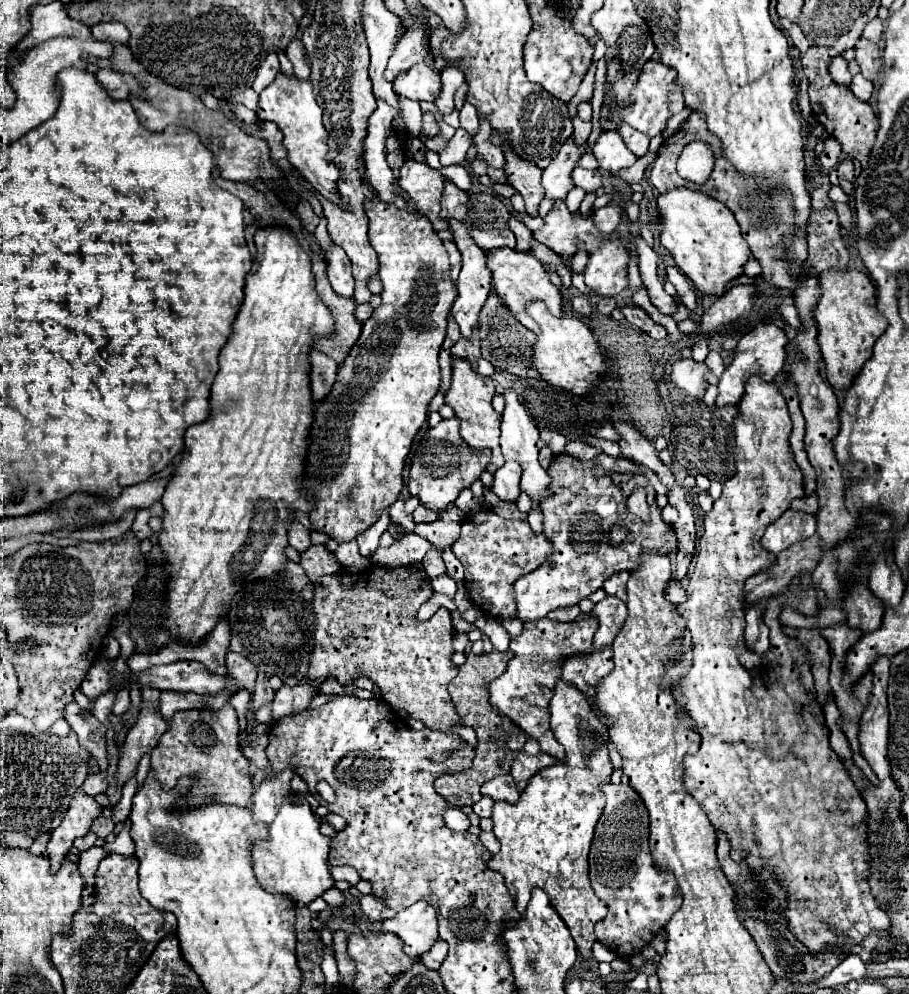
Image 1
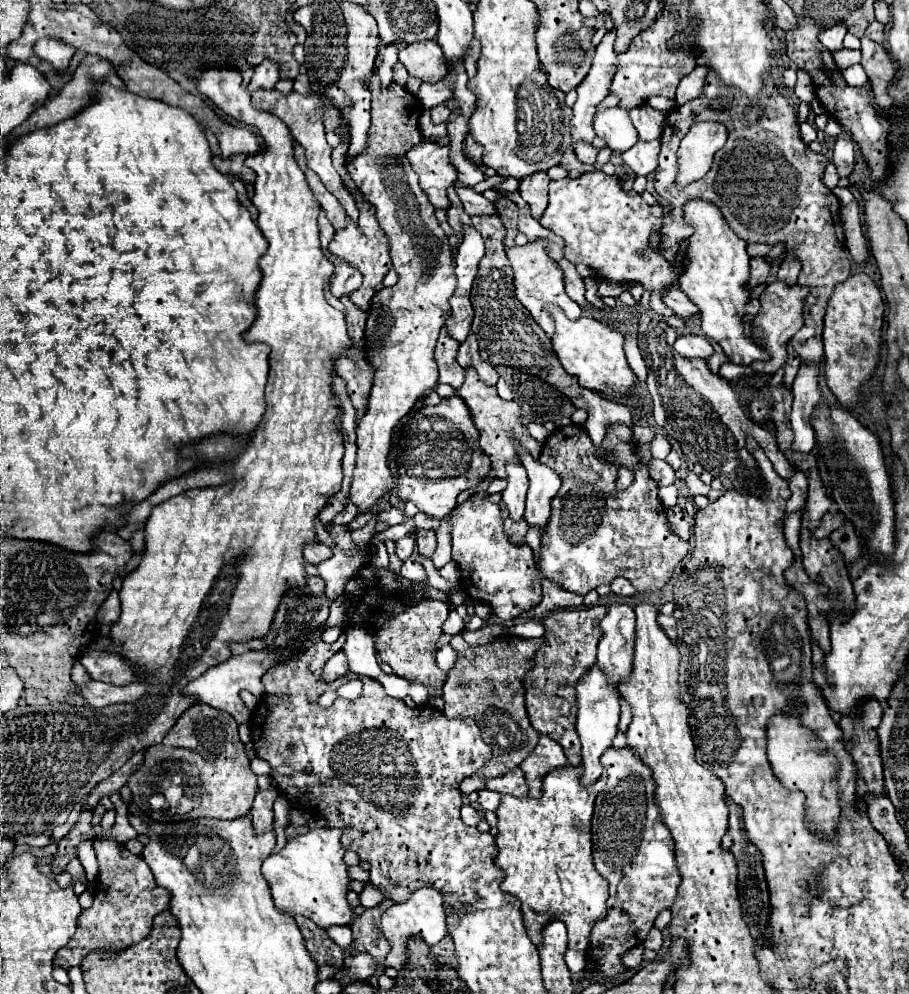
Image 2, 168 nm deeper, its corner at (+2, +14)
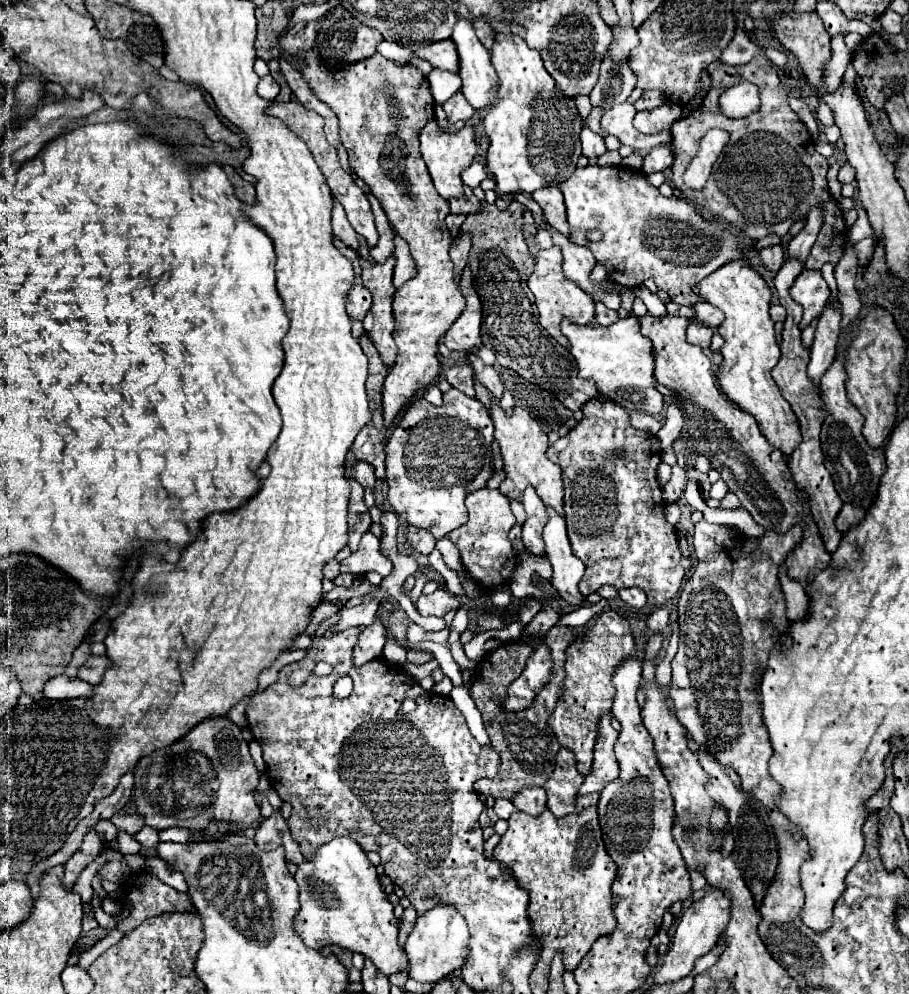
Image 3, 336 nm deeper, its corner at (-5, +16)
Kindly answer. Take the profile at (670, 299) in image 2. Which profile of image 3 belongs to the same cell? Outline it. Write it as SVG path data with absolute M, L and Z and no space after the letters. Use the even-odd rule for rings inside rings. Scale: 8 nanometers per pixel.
M697 302L693 304L693 310L695 310L695 320L711 328L717 328L723 322L723 312L719 312L719 308L711 306L709 302Z

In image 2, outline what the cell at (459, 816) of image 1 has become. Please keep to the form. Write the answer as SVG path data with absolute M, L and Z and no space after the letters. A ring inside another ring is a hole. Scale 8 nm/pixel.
M462 806L462 820L468 826L478 826L482 816L480 816L480 812L474 806Z

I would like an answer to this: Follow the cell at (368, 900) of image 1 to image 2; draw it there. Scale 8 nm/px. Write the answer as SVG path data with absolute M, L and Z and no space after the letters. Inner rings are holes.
M382 902L374 908L368 908L362 916L358 916L352 924L352 944L358 952L364 952L364 954L370 954L374 960L376 960L376 972L374 976L382 976L386 966L384 966L384 960L390 952L390 946L388 946L388 940L384 940L382 936L382 930L380 930L380 918L384 914L384 910L392 906L392 902Z

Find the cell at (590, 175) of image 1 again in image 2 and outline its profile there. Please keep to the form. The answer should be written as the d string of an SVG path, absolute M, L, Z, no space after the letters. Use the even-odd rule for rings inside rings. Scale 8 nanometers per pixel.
M574 142L574 154L576 158L582 162L582 164L594 164L596 162L596 156L598 156L598 150L588 144L588 142Z

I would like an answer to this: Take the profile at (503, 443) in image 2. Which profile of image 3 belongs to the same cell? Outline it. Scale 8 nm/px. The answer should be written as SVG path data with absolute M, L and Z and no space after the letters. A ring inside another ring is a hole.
M491 396L491 408L489 414L493 418L495 424L495 440L501 446L501 456L505 462L505 480L501 482L499 490L503 490L505 496L509 498L517 498L521 500L523 488L527 484L535 486L535 490L539 492L541 500L545 500L545 504L557 508L557 512L563 514L563 484L561 484L561 468L555 466L553 462L549 462L545 458L545 450L547 450L547 434L543 432L541 424L537 420L533 420L529 416L529 412L525 408L515 406L513 414L507 414L501 406L499 400L495 396Z

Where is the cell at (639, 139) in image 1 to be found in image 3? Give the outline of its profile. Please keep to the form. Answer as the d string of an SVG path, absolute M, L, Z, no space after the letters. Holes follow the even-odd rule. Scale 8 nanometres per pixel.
M663 104L653 110L637 112L633 124L643 134L657 134L663 130L669 130L675 120L683 116L683 108L679 104Z

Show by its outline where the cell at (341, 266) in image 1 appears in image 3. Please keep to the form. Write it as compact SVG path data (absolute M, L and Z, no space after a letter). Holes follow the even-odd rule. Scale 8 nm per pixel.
M353 284L351 290L345 296L345 304L347 304L349 316L353 316L357 320L363 320L363 316L371 308L371 294L363 284Z

